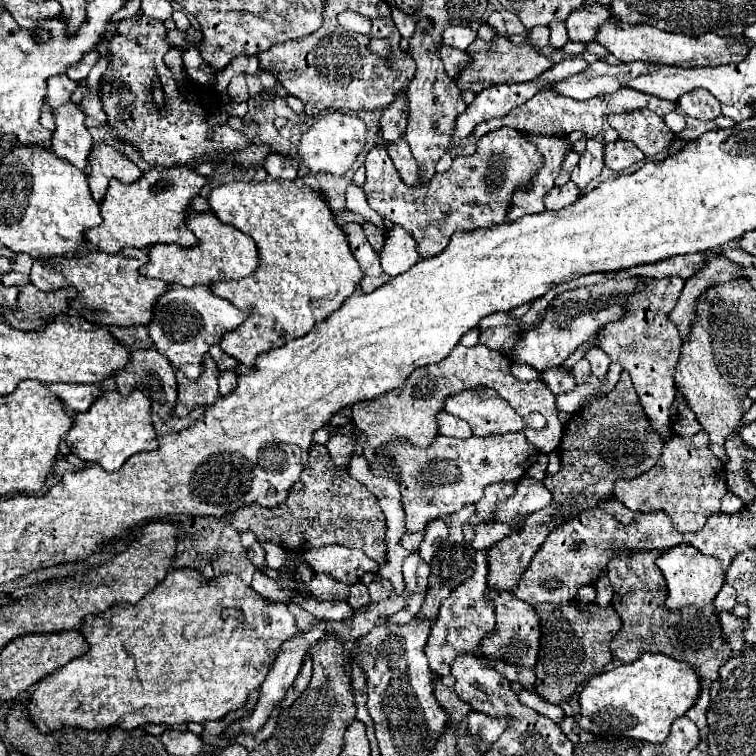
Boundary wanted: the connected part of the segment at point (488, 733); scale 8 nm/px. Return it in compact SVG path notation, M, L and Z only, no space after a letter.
M471 711L467 715L467 719L469 719L467 731L481 739L481 751L487 751L491 747L491 743L495 743L495 739L499 739L499 735L511 725L509 717L507 719L491 717L491 715L483 715L481 711Z

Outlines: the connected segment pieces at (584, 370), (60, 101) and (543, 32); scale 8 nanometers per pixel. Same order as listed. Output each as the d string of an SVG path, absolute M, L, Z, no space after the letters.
M581 359L575 367L573 367L573 377L575 377L575 381L581 385L581 383L585 383L589 377L591 377L591 367L589 367L589 363L585 361L585 359Z
M55 75L55 77L49 77L47 79L47 97L49 97L49 105L51 109L59 107L59 105L65 105L71 97L71 93L75 91L77 83L71 81L67 75Z
M535 27L529 31L529 39L537 45L537 47L545 47L549 43L549 29L547 27Z

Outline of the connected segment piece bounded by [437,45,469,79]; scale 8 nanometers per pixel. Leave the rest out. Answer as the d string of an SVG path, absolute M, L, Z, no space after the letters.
M447 45L437 47L437 55L441 57L443 67L445 67L445 71L451 79L455 79L455 71L459 71L459 67L463 67L469 61L465 51L459 51L459 49L453 49L453 47L447 47Z

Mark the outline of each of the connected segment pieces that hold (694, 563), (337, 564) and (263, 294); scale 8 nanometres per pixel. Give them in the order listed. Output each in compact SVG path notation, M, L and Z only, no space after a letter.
M677 545L663 551L663 555L657 559L657 567L663 571L663 577L667 581L665 607L669 611L677 611L685 605L711 605L725 581L725 571L721 569L721 563L715 557L705 557L699 549L691 545Z
M323 545L305 551L305 561L315 573L329 573L339 581L355 583L367 571L377 571L377 563L359 549L347 549L343 545Z
M263 181L263 183L229 183L215 187L207 195L211 211L227 225L237 227L239 231L251 235L255 239L257 251L259 251L259 267L249 277L237 279L237 281L215 281L211 283L211 291L217 297L223 297L231 301L237 309L249 309L249 317L233 331L227 331L221 337L219 347L235 357L245 367L255 365L255 357L263 351L269 351L273 347L285 345L291 339L297 339L301 335L307 335L317 323L325 321L333 311L337 311L343 301L355 293L359 279L363 277L355 257L351 255L347 247L347 237L343 229L335 223L335 217L327 205L327 199L313 191L309 185L291 183L291 181Z

